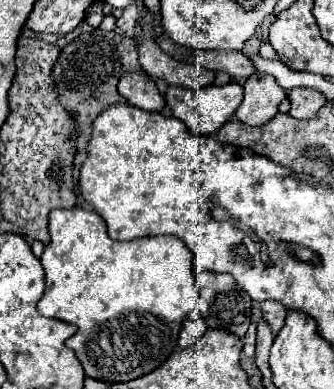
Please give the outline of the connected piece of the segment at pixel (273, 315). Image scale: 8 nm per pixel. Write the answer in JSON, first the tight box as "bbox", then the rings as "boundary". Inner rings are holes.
{"bbox":[259,300,287,336],"boundary":[[[265,300],[265,302],[261,302],[259,306],[261,306],[263,320],[271,326],[273,336],[277,336],[277,332],[281,330],[281,326],[283,326],[283,322],[285,322],[287,308],[285,308],[281,302],[275,302],[275,300]]]}

